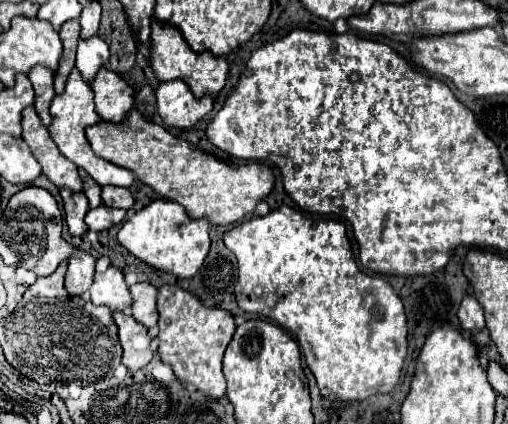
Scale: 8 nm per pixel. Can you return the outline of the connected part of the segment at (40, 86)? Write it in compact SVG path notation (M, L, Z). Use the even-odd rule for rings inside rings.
M33 67L27 77L31 79L33 83L33 89L35 89L35 109L37 109L37 115L41 117L43 125L49 125L51 123L51 115L49 115L49 105L51 105L51 99L55 95L53 91L53 71L47 69L47 67Z

